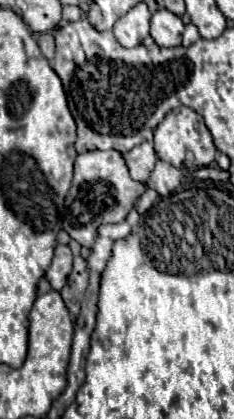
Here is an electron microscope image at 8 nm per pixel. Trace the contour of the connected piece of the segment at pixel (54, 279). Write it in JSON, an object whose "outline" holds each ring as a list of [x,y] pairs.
{"outline":[[[57,244],[55,246],[53,262],[47,268],[47,272],[45,272],[45,278],[49,280],[49,284],[51,284],[53,290],[61,290],[65,286],[65,280],[67,280],[67,276],[71,272],[71,262],[73,262],[73,256],[71,256],[69,246]]]}

